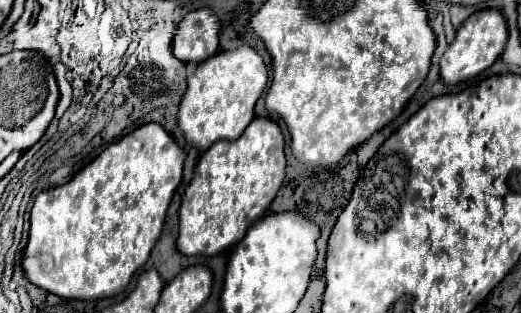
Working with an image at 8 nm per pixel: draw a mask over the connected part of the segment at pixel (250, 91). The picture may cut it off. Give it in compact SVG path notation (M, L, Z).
M248 48L218 52L210 60L198 64L198 70L188 76L188 88L180 102L178 126L184 136L202 152L218 140L236 140L254 118L254 106L268 84L268 70L264 58Z

